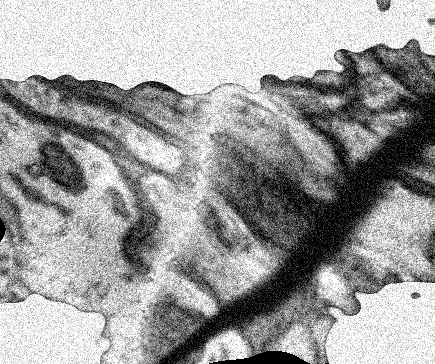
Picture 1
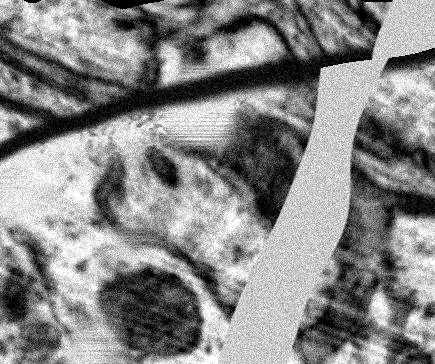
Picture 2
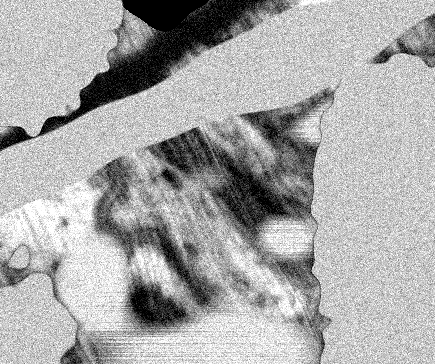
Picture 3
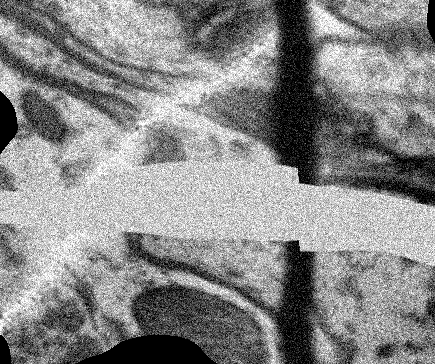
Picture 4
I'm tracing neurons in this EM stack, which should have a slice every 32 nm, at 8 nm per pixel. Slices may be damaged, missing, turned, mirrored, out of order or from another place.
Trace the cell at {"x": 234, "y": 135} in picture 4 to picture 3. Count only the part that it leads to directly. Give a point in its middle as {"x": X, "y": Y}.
{"x": 189, "y": 214}

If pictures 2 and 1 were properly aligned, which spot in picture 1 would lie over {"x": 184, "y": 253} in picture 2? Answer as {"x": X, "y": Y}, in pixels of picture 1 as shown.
{"x": 212, "y": 290}

